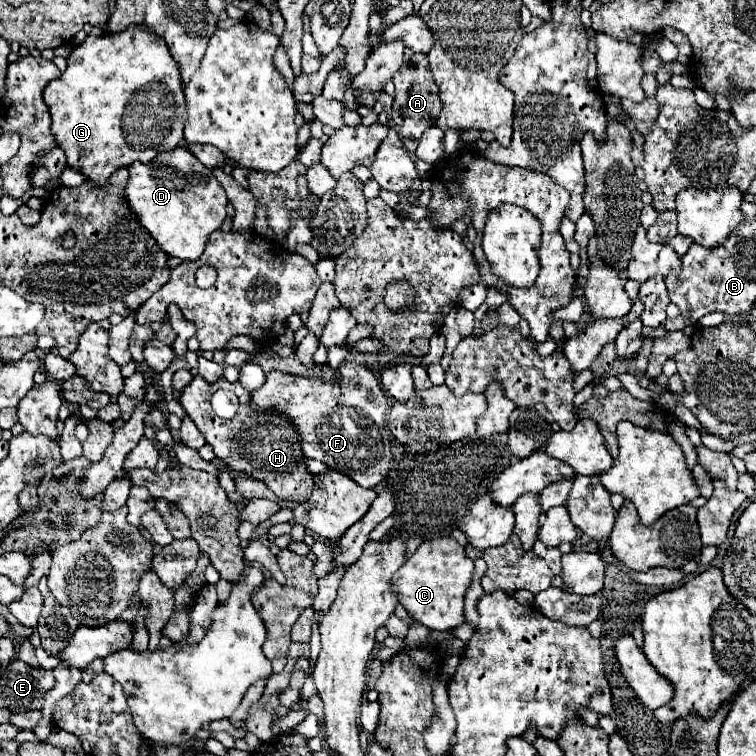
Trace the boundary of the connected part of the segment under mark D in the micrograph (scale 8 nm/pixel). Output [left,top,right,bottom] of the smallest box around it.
[126,147,228,261]

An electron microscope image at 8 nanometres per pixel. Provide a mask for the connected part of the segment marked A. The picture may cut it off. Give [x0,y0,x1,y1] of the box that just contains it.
[392,49,442,151]

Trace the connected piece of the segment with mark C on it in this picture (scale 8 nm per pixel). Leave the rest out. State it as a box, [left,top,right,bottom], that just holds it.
[392,537,474,631]

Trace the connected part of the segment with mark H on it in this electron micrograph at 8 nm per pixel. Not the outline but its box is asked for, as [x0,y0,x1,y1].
[180,375,316,501]

